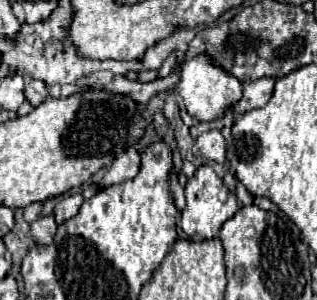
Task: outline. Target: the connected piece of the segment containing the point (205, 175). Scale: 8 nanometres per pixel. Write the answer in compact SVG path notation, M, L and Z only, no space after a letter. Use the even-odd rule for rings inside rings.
M202 164L194 172L194 176L186 182L185 195L186 208L182 210L180 226L192 240L210 240L210 238L214 238L220 232L222 224L238 212L236 196L224 186L222 178L218 178L216 172L212 170L212 166L208 166L208 164Z

